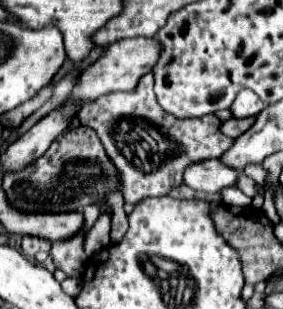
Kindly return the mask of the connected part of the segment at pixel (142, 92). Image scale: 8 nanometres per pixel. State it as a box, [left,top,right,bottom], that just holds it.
[77,73,233,203]

